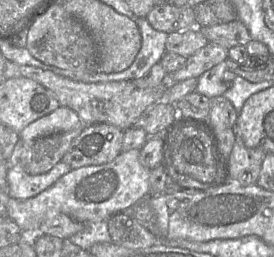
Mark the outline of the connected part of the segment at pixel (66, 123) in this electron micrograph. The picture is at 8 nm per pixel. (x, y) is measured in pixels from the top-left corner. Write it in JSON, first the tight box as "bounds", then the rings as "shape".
{"bounds":[19,106,84,140],"shape":[[[60,106],[53,112],[33,121],[19,134],[22,140],[31,140],[55,133],[67,132],[84,124],[72,109]]]}

